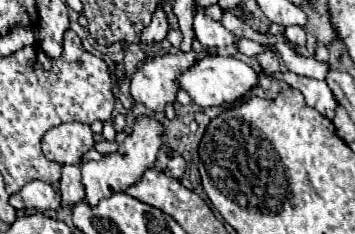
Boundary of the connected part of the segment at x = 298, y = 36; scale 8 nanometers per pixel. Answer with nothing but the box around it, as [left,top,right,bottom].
[286,26,306,46]

